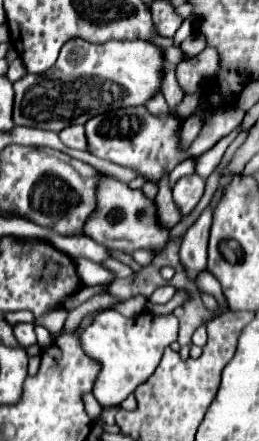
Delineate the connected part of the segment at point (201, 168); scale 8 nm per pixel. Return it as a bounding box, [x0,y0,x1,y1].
[196,125,242,179]

